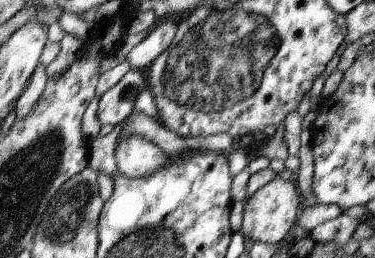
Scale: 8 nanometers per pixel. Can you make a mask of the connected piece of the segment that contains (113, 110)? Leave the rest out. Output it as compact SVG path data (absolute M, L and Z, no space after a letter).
M130 69L118 84L109 88L100 97L96 116L101 126L116 126L124 121L134 110L136 97L149 88L145 72Z

